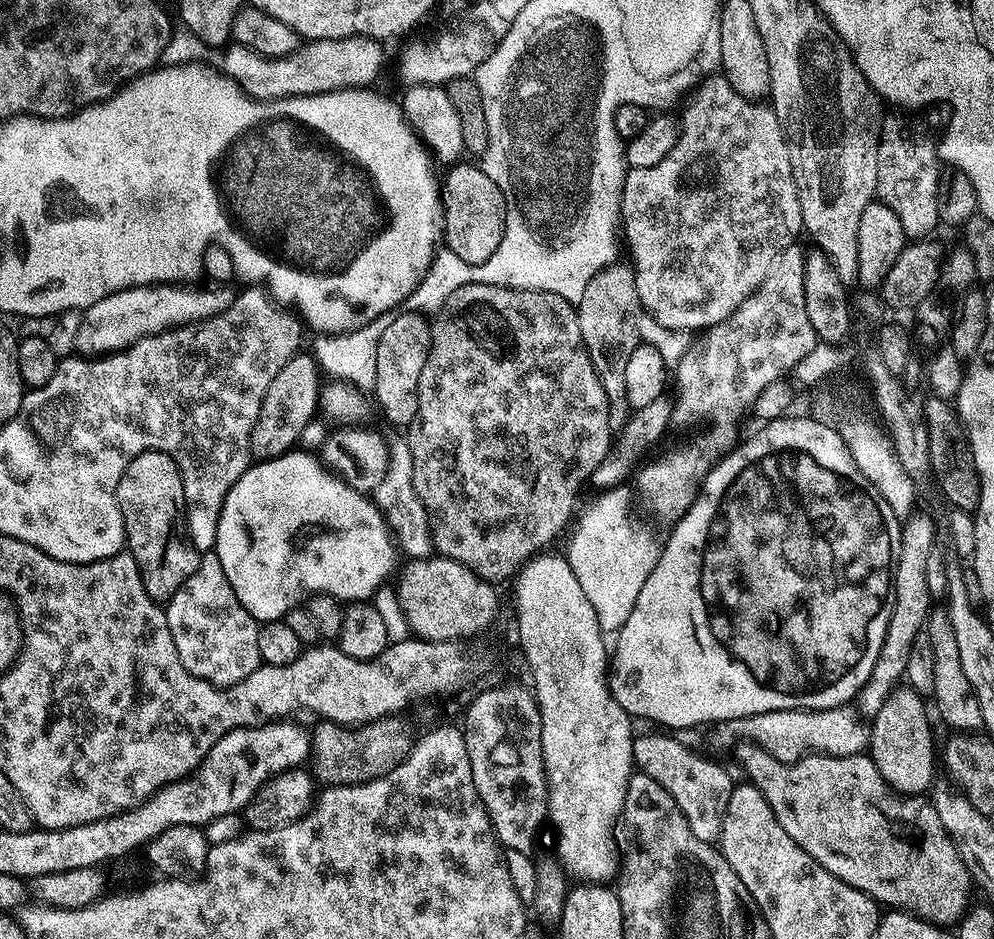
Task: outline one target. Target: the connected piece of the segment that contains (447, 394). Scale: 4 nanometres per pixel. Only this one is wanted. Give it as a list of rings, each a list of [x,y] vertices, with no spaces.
[[[467,284],[458,290],[454,290],[454,294],[450,294],[441,306],[440,311],[435,313],[434,319],[431,321],[432,329],[432,345],[430,346],[430,354],[426,358],[426,366],[422,366],[422,378],[418,378],[418,414],[414,414],[414,422],[409,424],[406,429],[406,439],[410,446],[410,458],[414,462],[414,490],[418,494],[418,498],[424,503],[424,509],[428,512],[428,525],[432,528],[432,542],[435,551],[441,556],[458,562],[462,566],[466,566],[472,573],[479,576],[480,579],[489,582],[497,582],[496,580],[504,580],[515,577],[520,569],[533,559],[564,527],[568,524],[568,519],[572,516],[572,511],[576,508],[576,495],[580,492],[580,487],[586,485],[592,479],[592,472],[602,462],[602,458],[606,458],[606,454],[612,449],[614,443],[614,428],[612,432],[612,416],[606,390],[600,376],[596,373],[596,368],[592,365],[592,359],[588,356],[588,350],[584,347],[584,338],[582,330],[578,326],[578,318],[576,317],[576,308],[573,301],[562,298],[558,294],[550,294],[542,290],[522,290],[521,288],[507,288],[506,286],[498,286],[497,284]]]

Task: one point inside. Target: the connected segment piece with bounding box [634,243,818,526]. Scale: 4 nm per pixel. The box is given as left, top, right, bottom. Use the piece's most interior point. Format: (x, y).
(720, 376)

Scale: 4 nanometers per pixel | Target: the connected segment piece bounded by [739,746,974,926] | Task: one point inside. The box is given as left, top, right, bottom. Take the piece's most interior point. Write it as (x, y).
(893, 847)

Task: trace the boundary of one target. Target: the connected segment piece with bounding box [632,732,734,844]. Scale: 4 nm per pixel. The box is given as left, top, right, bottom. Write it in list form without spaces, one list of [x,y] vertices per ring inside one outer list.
[[[652,732],[649,736],[637,735],[632,741],[632,763],[639,771],[646,773],[658,786],[662,786],[678,802],[686,822],[690,822],[690,830],[694,830],[694,838],[702,838],[702,842],[707,844],[716,844],[722,834],[724,825],[724,815],[726,806],[730,806],[730,794],[734,787],[734,779],[720,764],[715,764],[712,760],[707,760],[704,756],[699,756],[696,752],[691,752],[680,740],[675,740],[675,735],[664,734],[668,736],[659,736]]]

